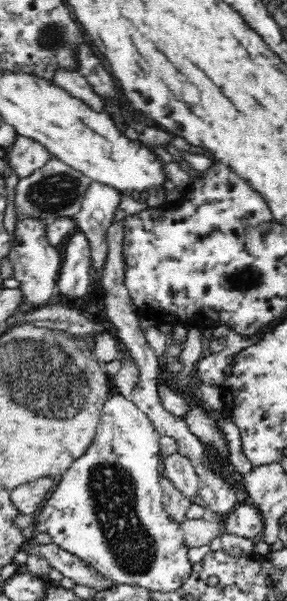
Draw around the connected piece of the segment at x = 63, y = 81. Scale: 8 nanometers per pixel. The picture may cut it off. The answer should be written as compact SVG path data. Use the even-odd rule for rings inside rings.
M58 67L52 81L70 93L72 97L86 103L93 111L104 112L105 101L94 93L94 90L90 88L86 79L79 74L77 69L73 71L68 67Z

